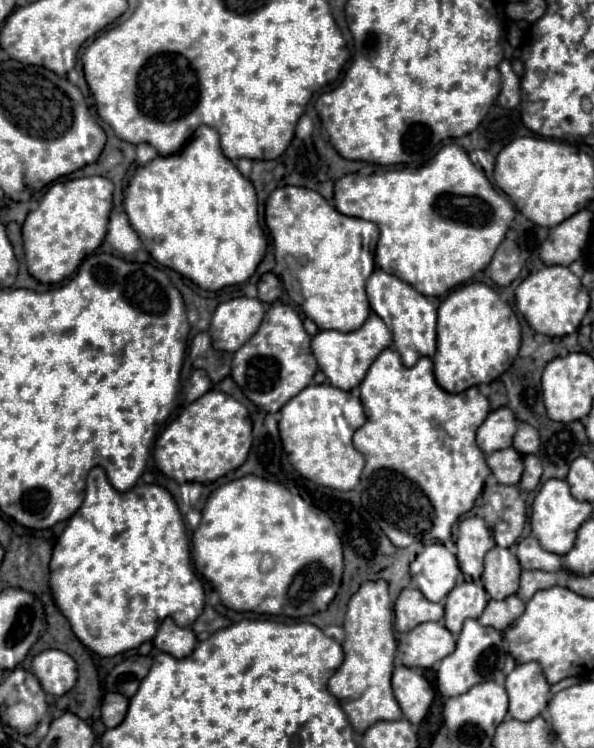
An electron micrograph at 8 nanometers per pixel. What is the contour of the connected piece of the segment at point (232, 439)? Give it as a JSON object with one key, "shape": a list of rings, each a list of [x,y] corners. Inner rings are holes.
{"shape":[[[210,390],[188,404],[154,444],[154,462],[160,472],[178,484],[210,482],[244,464],[252,447],[252,422],[244,404],[232,396]]]}

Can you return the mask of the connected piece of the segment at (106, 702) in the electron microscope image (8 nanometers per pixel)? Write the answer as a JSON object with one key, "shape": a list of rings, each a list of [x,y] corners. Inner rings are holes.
{"shape":[[[106,694],[102,700],[102,722],[106,728],[116,728],[128,710],[128,700],[120,698],[120,694]]]}

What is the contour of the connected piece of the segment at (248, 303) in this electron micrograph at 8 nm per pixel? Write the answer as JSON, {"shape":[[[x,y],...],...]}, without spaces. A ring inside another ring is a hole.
{"shape":[[[234,298],[216,308],[210,322],[212,346],[224,352],[236,352],[260,326],[266,308],[258,298]]]}

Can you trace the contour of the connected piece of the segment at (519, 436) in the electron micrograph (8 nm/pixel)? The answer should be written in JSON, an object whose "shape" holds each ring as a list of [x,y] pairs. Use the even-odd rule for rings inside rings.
{"shape":[[[520,422],[518,424],[518,432],[514,436],[514,448],[528,456],[528,454],[538,454],[540,450],[540,436],[538,436],[538,430],[532,428],[530,424],[526,422]]]}

